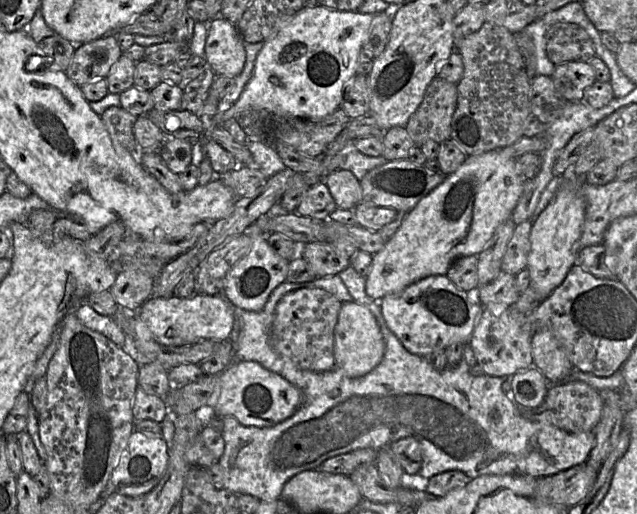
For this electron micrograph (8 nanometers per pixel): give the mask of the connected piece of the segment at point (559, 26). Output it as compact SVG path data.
M557 22L545 35L546 54L555 65L565 62L589 62L595 57L593 42L586 30L576 23Z

